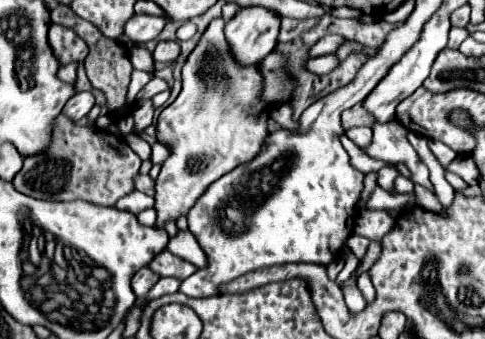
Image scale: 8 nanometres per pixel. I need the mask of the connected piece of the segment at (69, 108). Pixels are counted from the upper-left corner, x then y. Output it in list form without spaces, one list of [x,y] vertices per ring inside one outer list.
[[[77,92],[63,108],[63,114],[69,116],[73,122],[79,122],[89,114],[89,110],[95,106],[95,98],[91,92]]]

